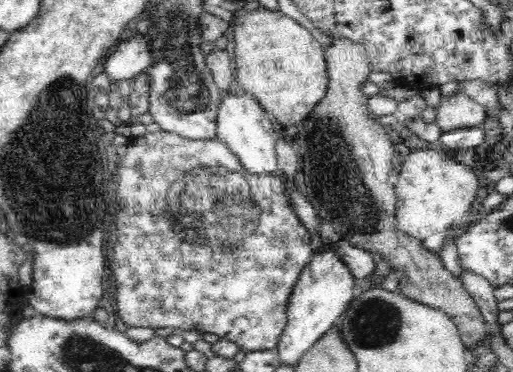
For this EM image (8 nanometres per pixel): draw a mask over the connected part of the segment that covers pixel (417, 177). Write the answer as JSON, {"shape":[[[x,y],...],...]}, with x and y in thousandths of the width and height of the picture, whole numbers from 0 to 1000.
{"shape":[[[846,395],[809,403],[788,425],[768,508],[772,613],[823,648],[840,629],[867,626],[873,613],[899,602],[899,586],[914,573],[930,527],[934,478],[918,449],[873,422],[867,403]]]}

